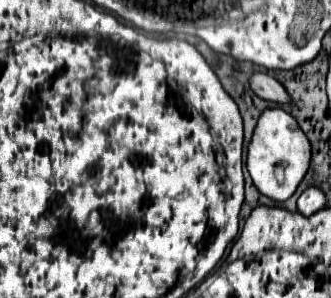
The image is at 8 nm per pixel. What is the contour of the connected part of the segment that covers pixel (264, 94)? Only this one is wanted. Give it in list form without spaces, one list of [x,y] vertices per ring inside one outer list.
[[[253,73],[249,77],[249,87],[261,99],[269,99],[269,101],[277,101],[277,103],[287,103],[289,101],[289,95],[283,89],[283,85],[277,79],[273,79],[265,73]]]

